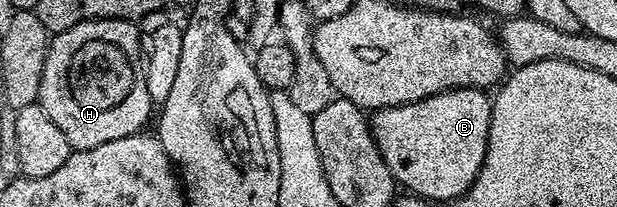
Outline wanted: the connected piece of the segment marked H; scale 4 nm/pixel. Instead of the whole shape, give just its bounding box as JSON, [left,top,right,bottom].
[37,17,155,150]

